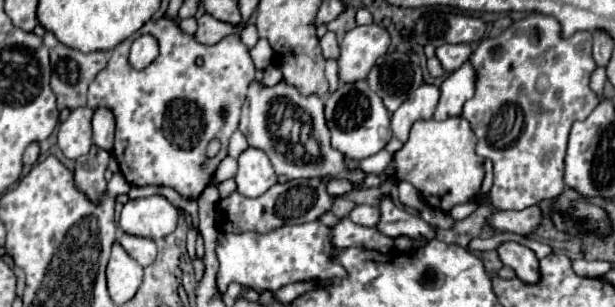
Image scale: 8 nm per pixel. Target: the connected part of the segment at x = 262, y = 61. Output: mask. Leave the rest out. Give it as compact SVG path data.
M260 39L252 49L250 49L250 57L256 65L256 69L266 69L270 63L272 63L272 57L274 57L274 51L270 47L270 43L266 39Z

